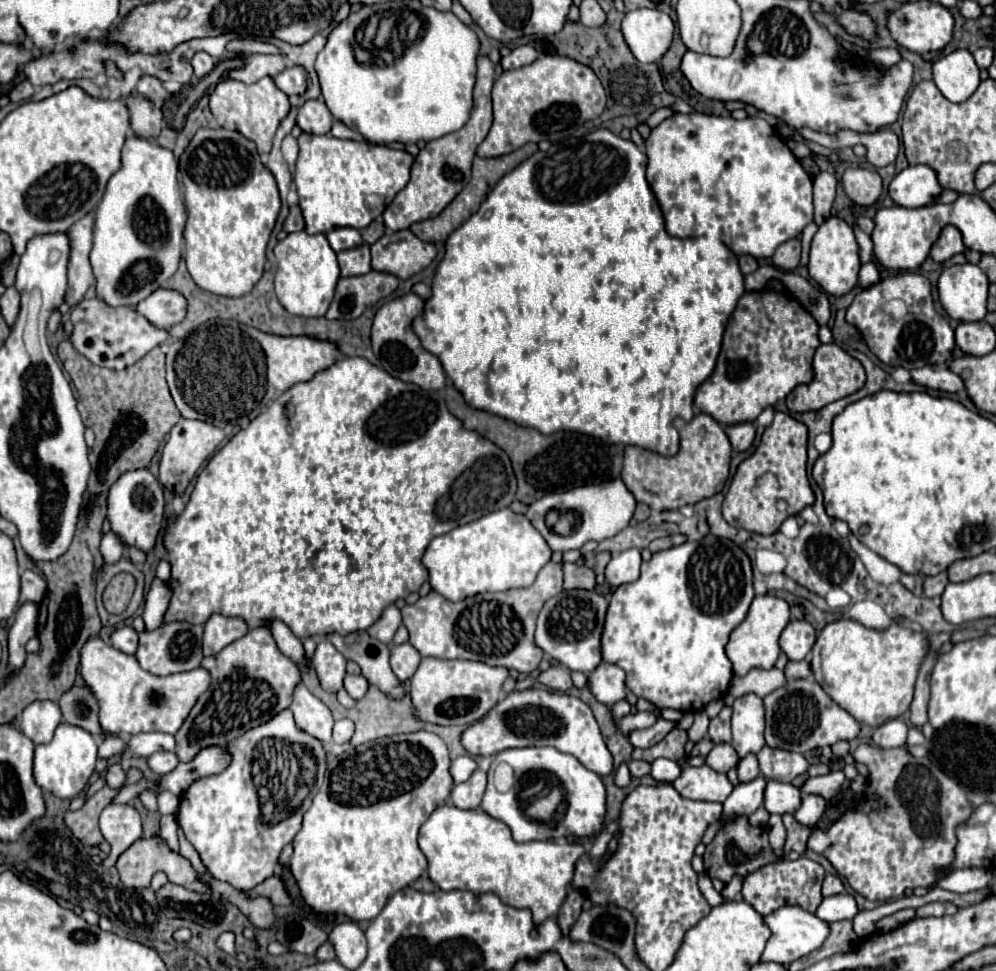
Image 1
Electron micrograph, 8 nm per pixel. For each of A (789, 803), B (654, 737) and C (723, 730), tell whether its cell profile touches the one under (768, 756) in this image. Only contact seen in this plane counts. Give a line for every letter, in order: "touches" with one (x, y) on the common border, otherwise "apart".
A: touches (779, 780)
B: apart
C: apart

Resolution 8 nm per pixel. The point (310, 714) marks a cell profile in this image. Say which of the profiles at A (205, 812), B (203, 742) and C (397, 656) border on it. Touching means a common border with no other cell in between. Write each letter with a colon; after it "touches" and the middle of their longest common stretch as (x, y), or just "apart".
A: touches (305, 731)
B: touches (293, 695)
C: apart

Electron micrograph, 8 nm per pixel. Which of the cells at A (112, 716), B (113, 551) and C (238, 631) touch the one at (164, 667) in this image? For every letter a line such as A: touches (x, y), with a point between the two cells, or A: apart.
A: touches (161, 675)
B: apart
C: touches (202, 641)

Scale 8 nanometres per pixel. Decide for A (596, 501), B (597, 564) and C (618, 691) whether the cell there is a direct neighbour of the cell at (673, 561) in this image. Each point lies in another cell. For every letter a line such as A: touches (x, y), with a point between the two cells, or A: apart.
A: apart
B: apart
C: touches (621, 669)

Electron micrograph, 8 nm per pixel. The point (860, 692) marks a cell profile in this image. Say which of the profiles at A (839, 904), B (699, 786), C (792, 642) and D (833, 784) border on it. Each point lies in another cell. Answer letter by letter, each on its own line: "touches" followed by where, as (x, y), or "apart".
A: apart
B: apart
C: touches (813, 644)
D: apart

